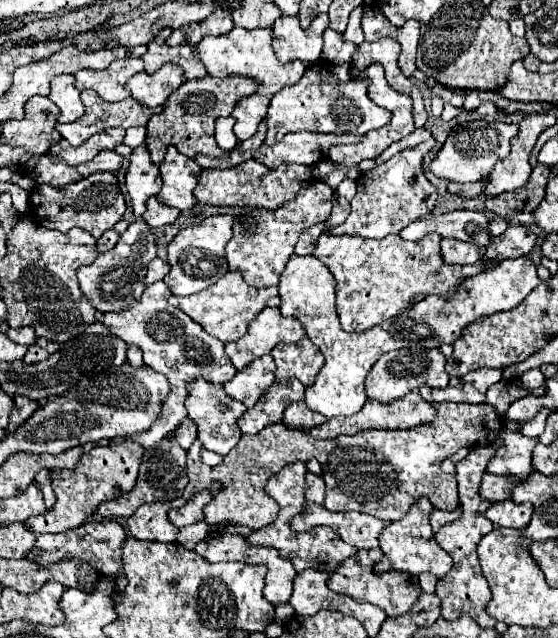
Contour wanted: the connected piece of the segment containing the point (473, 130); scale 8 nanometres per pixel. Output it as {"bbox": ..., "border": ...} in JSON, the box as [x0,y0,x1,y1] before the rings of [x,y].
{"bbox":[431,120,517,182],"border":[[[471,120],[471,122],[459,122],[435,160],[431,162],[431,172],[439,180],[447,182],[477,182],[487,180],[493,166],[499,160],[505,160],[509,156],[509,142],[517,134],[517,124],[505,124],[505,122],[487,122],[487,120]]]}

